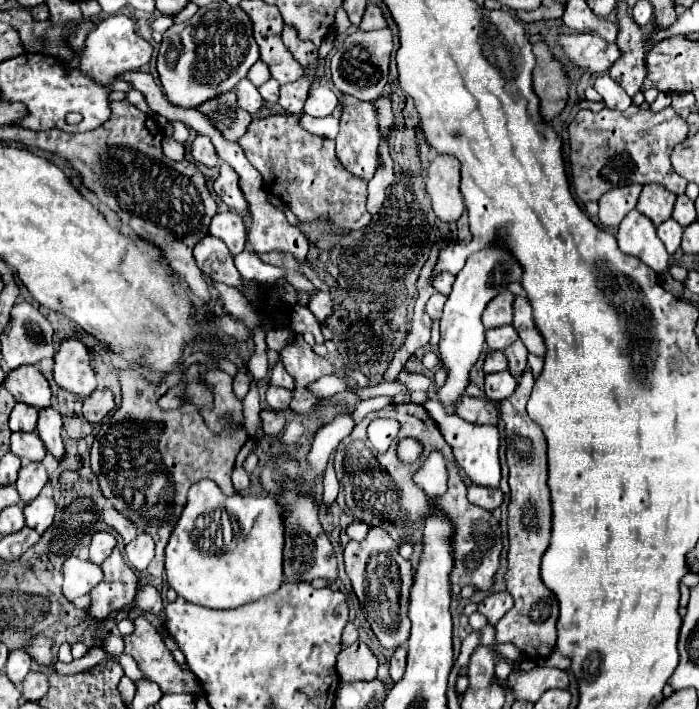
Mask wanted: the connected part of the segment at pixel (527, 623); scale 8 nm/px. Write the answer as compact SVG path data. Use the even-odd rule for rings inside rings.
M530 368L520 376L518 388L500 404L500 418L508 432L508 468L510 468L510 504L508 504L508 566L504 574L506 590L514 598L514 606L496 624L496 638L502 644L514 644L526 660L542 660L556 646L556 596L540 580L540 558L550 542L550 494L546 486L546 440L536 422L526 412L526 402L534 386Z

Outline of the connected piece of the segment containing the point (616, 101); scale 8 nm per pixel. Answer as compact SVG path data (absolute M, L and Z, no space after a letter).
M608 74L598 76L594 82L594 88L604 98L604 104L612 110L626 110L632 104L632 98Z

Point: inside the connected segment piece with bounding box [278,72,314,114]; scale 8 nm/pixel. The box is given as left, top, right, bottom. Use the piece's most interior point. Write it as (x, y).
(292, 96)

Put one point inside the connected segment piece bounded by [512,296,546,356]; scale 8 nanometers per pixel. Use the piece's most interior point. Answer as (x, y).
(523, 320)

